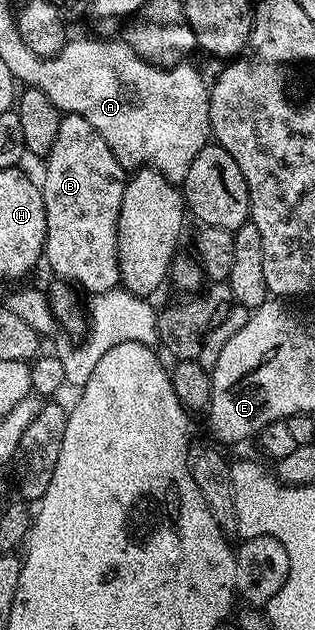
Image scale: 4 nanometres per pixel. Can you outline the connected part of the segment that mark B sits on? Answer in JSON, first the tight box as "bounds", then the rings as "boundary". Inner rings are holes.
{"bounds":[40,114,128,296],"boundary":[[[63,114],[56,132],[56,144],[45,155],[46,171],[40,177],[44,220],[46,221],[45,265],[50,265],[55,279],[70,283],[79,291],[87,290],[90,296],[115,289],[118,280],[118,217],[120,200],[124,200],[124,188],[128,181],[127,171],[112,156],[112,148],[104,144],[104,136],[79,114]]]}

